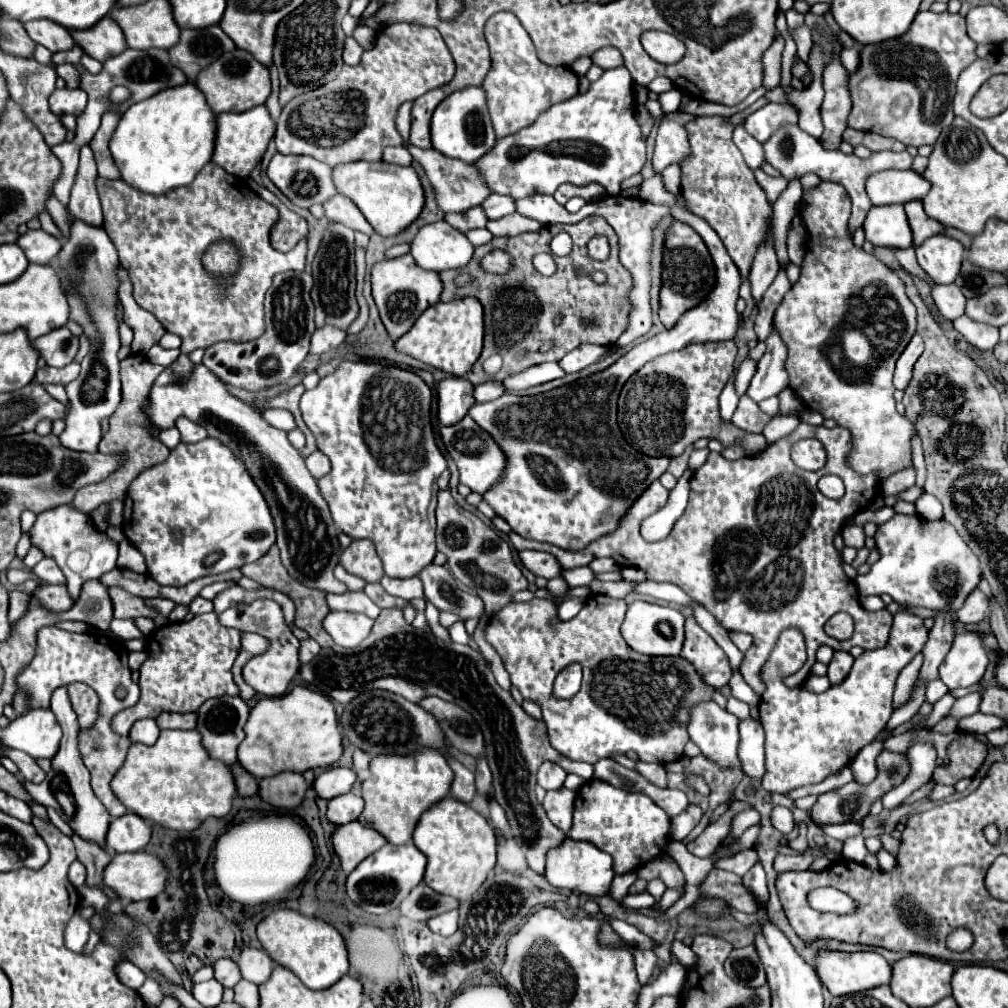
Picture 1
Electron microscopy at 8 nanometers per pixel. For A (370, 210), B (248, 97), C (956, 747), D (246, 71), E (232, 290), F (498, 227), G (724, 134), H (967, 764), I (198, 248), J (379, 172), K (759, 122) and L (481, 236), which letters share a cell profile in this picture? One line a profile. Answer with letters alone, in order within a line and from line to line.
A J
B D
C H
E I
F
G
K
L

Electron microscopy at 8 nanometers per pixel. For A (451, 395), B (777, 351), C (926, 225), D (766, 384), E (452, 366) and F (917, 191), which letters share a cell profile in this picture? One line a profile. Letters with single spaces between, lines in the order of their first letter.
A
B D
C
E
F

